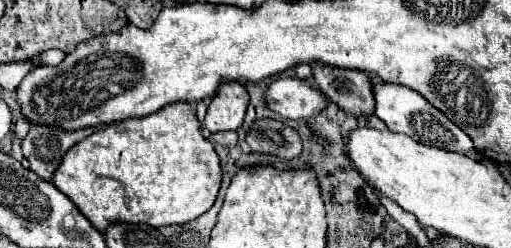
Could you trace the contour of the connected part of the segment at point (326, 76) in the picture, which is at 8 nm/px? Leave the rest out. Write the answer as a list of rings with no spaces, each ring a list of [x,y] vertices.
[[[312,63],[312,75],[318,89],[334,101],[344,113],[368,117],[374,113],[374,95],[370,77],[364,71],[344,71],[342,67],[324,67]]]

